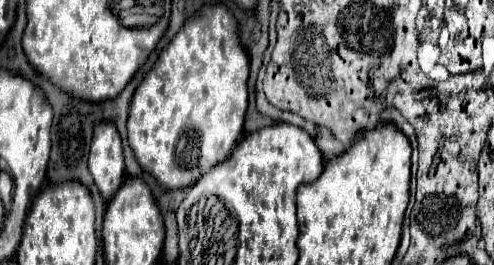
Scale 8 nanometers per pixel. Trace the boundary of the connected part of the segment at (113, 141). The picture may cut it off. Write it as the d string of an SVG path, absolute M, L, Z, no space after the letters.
M109 121L95 127L89 149L89 171L103 201L111 201L125 179L125 163L119 131Z

